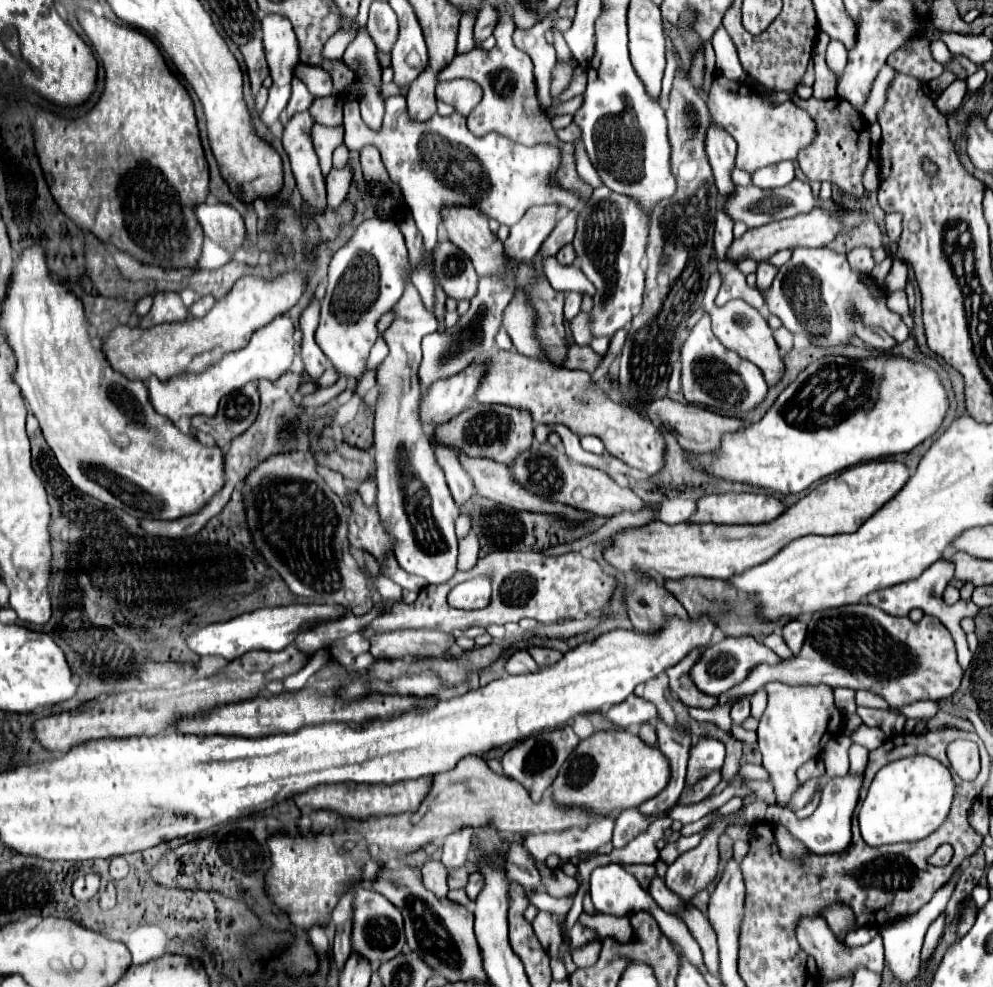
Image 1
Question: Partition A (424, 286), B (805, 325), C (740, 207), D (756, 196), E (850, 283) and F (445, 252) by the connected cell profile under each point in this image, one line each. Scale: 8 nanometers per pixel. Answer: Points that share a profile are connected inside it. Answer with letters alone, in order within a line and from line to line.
A
B E
C D
F

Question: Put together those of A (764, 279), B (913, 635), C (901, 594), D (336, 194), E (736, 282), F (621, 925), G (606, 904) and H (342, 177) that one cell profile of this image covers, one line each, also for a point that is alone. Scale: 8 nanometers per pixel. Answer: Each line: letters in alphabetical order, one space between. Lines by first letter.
A
B
C
D H
E
F
G

